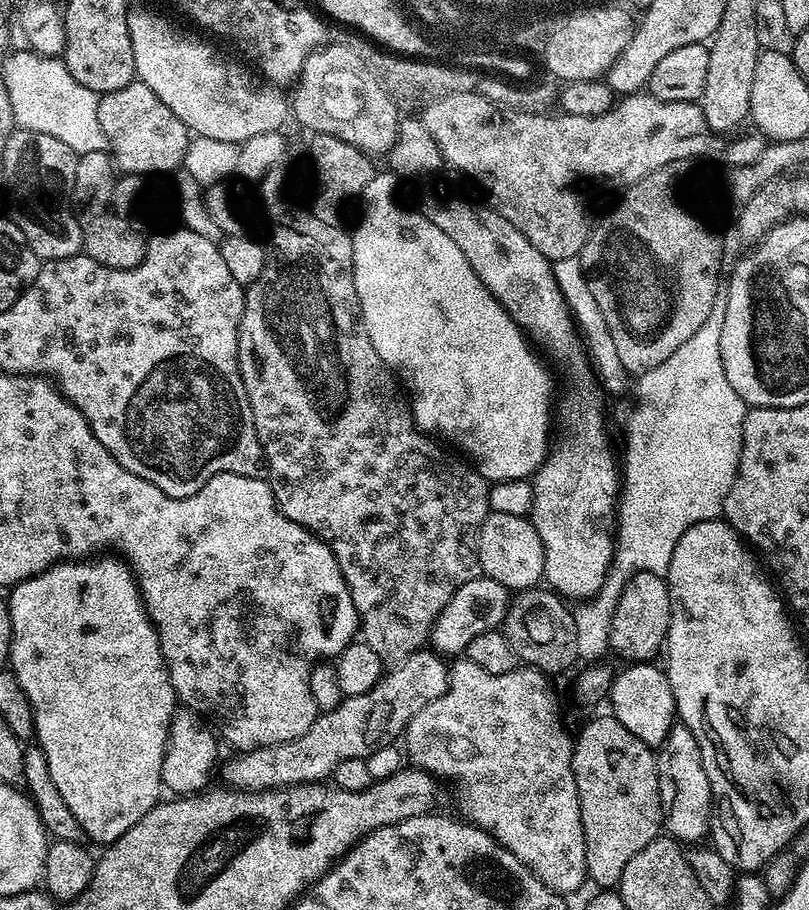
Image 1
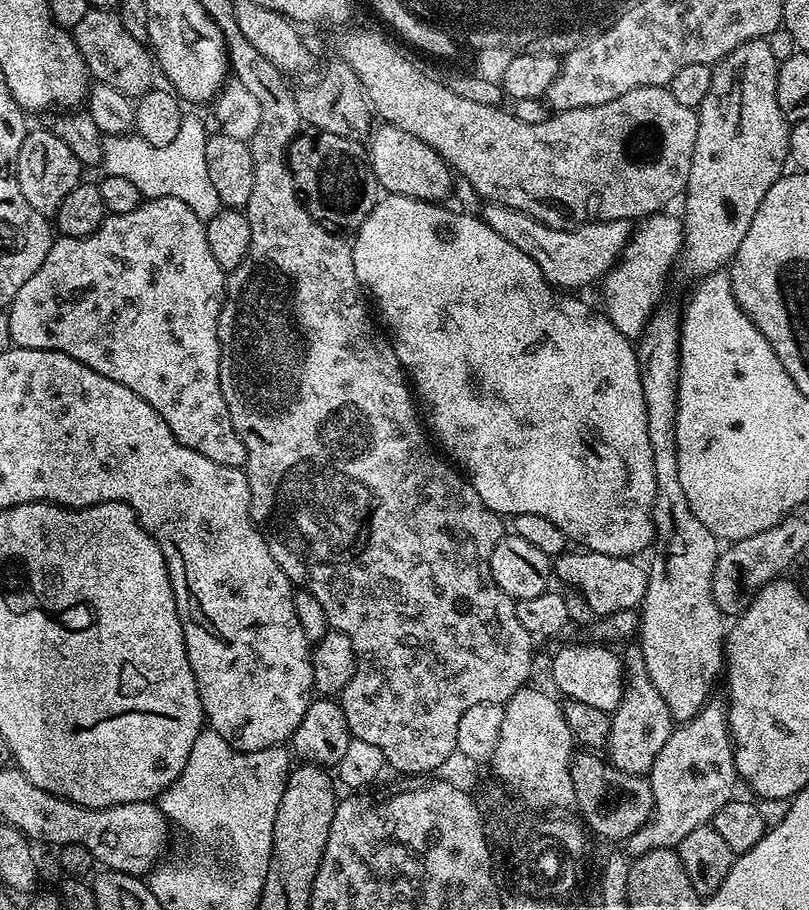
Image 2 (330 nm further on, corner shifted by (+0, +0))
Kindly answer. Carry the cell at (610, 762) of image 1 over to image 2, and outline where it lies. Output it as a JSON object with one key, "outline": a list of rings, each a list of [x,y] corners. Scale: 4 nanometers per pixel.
{"outline":[[[639,646],[623,649],[622,659],[626,673],[624,693],[622,702],[616,711],[611,713],[612,725],[606,759],[617,772],[624,772],[627,776],[644,776],[652,771],[662,746],[666,746],[674,721],[670,706],[662,702],[662,694],[658,694],[658,690],[654,690],[654,682],[650,682],[650,674],[646,670],[646,662]]]}

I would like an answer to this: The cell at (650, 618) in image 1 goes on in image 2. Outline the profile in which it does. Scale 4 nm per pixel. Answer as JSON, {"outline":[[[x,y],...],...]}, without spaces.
{"outline":[[[576,550],[572,560],[570,556],[565,554],[555,561],[555,579],[568,580],[573,576],[576,579],[575,587],[586,598],[586,602],[590,602],[590,610],[594,610],[597,617],[627,612],[643,605],[648,585],[648,568],[645,565],[635,564],[637,561],[627,556],[611,556],[587,550]]]}

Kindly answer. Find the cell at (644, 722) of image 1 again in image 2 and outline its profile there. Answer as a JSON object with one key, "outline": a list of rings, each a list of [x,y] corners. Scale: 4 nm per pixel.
{"outline":[[[595,643],[568,644],[558,649],[552,656],[552,680],[556,683],[555,691],[561,697],[586,702],[586,706],[594,706],[594,710],[611,714],[622,702],[626,679],[624,661],[621,653],[612,649],[615,647]]]}

